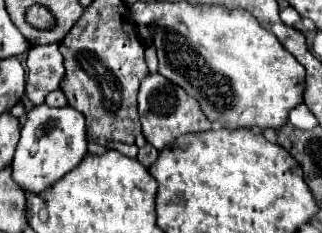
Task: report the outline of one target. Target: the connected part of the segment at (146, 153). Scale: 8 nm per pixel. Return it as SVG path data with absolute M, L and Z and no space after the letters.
M146 143L144 147L140 147L138 149L138 161L144 165L144 167L150 167L154 161L156 161L156 157L158 157L158 149L154 149L154 147L150 147L150 143Z

